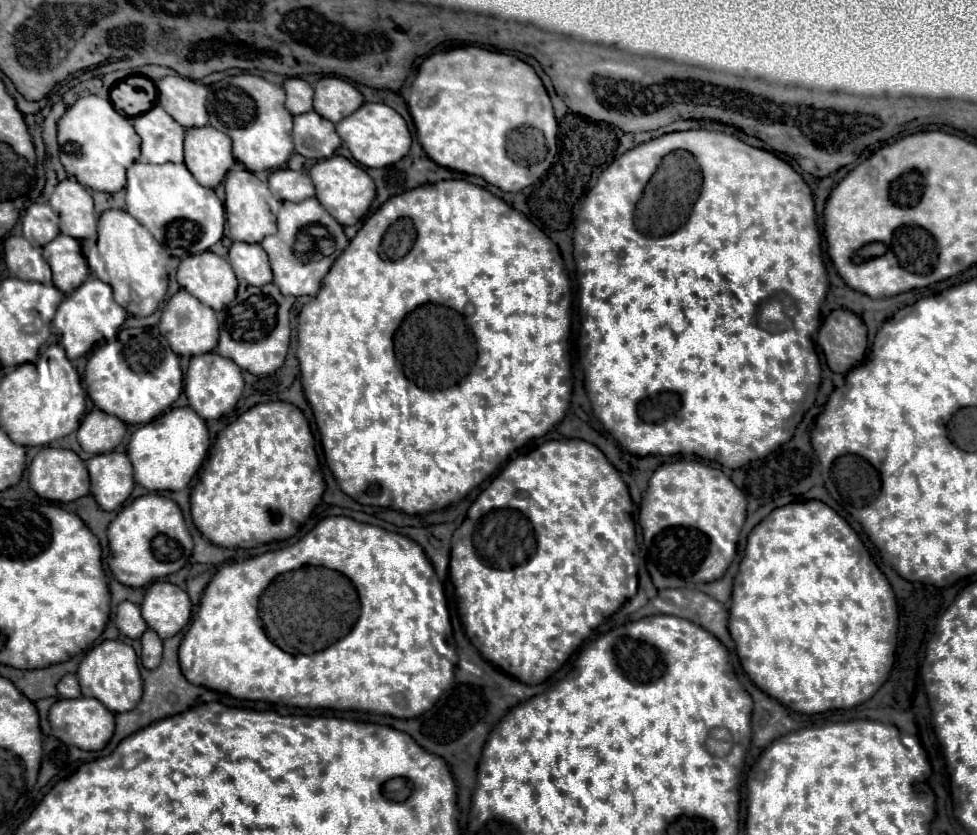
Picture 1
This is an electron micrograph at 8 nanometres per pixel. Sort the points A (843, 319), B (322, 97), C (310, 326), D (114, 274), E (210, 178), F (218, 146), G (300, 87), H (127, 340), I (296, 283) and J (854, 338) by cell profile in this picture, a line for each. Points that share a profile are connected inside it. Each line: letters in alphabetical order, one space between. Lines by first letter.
A J
B
C
D
E F
G
H
I

